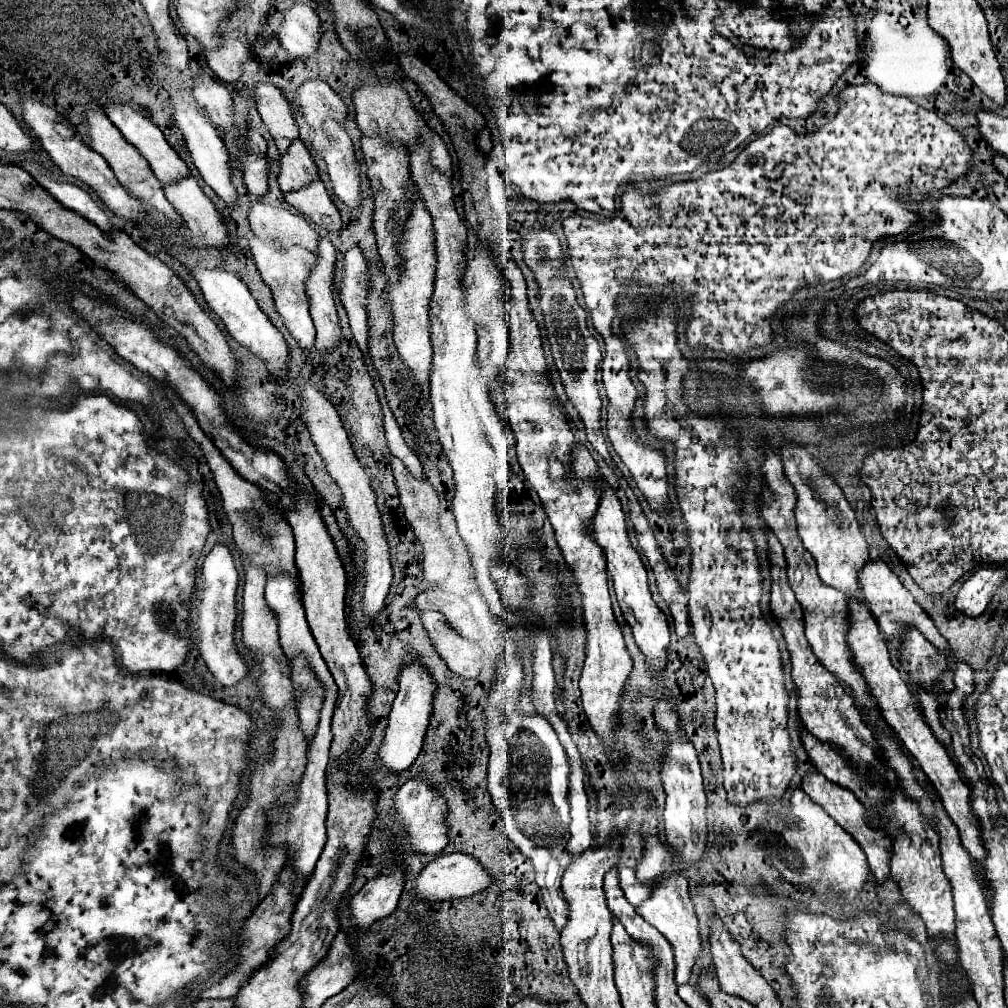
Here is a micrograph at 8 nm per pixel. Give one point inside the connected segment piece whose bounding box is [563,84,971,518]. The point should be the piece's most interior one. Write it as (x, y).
(791, 209)

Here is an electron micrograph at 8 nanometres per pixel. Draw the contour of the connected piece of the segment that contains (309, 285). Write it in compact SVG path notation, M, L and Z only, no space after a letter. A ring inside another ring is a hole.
M327 238L319 240L317 262L309 272L305 282L305 292L309 298L309 314L315 322L317 350L329 350L341 340L341 328L337 320L335 300L333 300L333 268L335 268L335 248Z

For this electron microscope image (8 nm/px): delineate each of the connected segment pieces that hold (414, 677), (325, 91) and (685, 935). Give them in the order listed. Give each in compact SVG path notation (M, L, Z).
M417 660L409 666L403 666L401 678L399 678L399 692L393 702L393 710L389 714L385 738L377 750L377 760L379 760L377 768L385 768L391 774L399 774L399 772L407 770L413 764L413 760L419 756L421 744L423 744L423 734L429 724L433 692L435 692L435 682L431 680L429 672Z
M305 80L295 88L295 96L301 114L313 128L319 128L325 118L335 118L343 124L347 116L347 106L323 80Z
M671 876L665 882L659 882L653 888L653 896L645 902L641 902L635 908L651 926L655 926L673 946L673 954L675 954L675 984L689 984L693 966L697 962L697 956L701 952L701 934L699 934L699 922L697 922L697 914L691 902L691 894L689 894L689 886L687 880L683 876Z

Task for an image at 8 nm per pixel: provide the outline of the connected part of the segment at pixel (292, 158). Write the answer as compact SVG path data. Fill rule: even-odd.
M293 140L287 152L279 160L279 186L283 192L299 190L311 180L317 180L317 166L311 160L311 154L307 152L305 144L301 140Z

